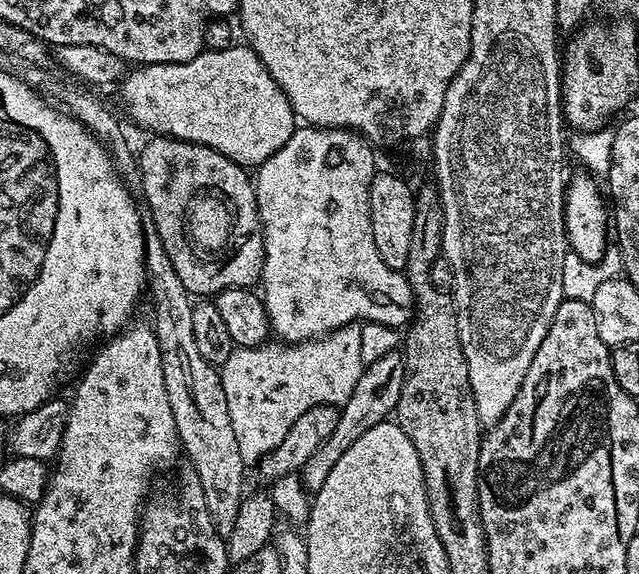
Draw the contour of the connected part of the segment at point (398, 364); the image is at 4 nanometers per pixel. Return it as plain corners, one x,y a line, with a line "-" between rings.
399,350
387,353
384,357
364,367
355,393
341,408
337,430
329,434
329,442
325,442
325,446
321,446
321,450
317,450
301,469
301,481
308,493
319,492
321,486
325,486
325,478
329,478
333,466
337,466
341,454
345,454
345,450
349,450
349,446
353,446
353,442
357,442
357,438
365,434
365,430
373,430
373,426
377,426
394,413
397,402
401,398
401,386
405,382
406,373
405,356

